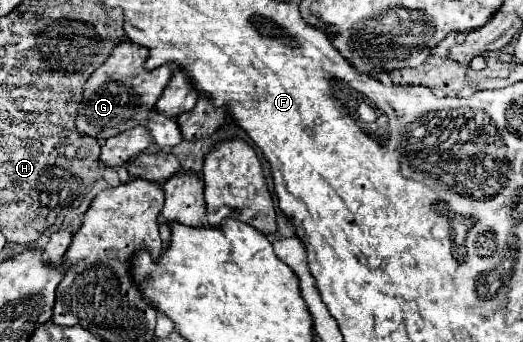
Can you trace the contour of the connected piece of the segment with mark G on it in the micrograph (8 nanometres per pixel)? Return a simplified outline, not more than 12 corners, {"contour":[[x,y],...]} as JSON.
{"contour":[[114,47],[86,81],[76,129],[108,139],[148,119],[172,67]]}

